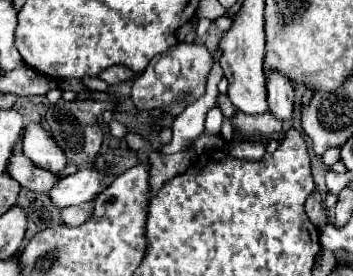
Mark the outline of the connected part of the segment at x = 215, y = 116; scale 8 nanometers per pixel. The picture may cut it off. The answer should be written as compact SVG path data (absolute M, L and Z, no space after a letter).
M213 106L209 112L207 112L207 118L205 118L205 132L209 130L221 130L221 122L223 122L223 114L217 106Z

